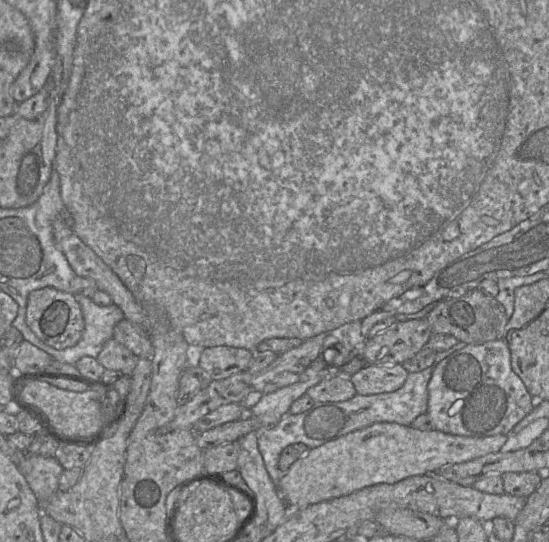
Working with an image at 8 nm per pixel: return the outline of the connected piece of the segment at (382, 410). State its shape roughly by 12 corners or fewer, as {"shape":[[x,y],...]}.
{"shape":[[435,366],[396,391],[315,402],[257,431],[277,488],[285,447],[312,449],[378,422],[427,413]]}

